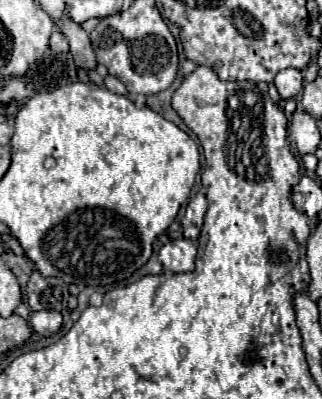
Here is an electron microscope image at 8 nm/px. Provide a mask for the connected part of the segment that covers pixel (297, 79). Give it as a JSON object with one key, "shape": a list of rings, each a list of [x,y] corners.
{"shape":[[[286,68],[286,70],[278,72],[274,78],[274,86],[276,86],[278,94],[282,96],[282,100],[296,98],[302,90],[302,72],[296,68]]]}

